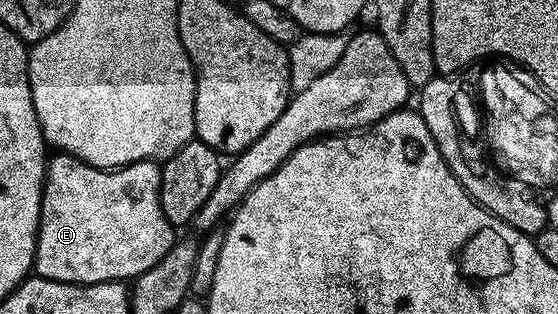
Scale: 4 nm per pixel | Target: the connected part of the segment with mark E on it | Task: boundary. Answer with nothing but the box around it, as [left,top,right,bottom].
[33,153,175,283]

